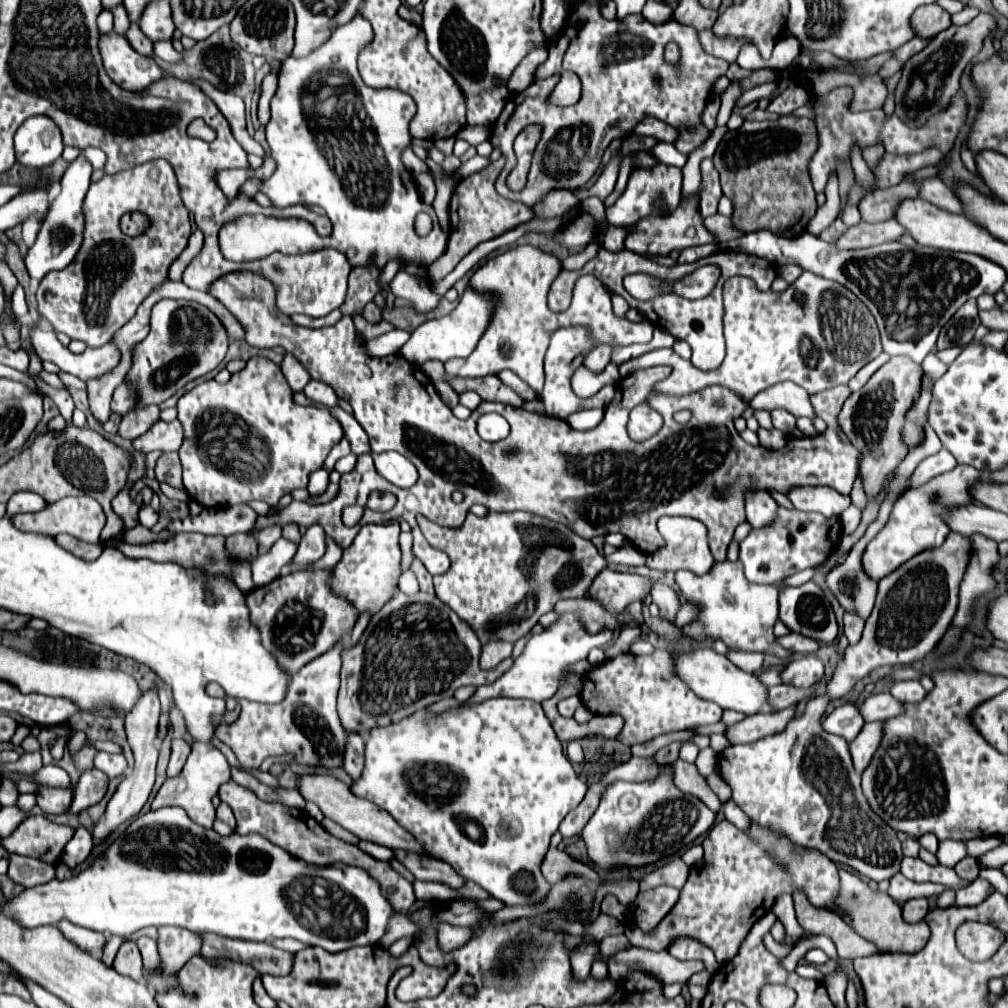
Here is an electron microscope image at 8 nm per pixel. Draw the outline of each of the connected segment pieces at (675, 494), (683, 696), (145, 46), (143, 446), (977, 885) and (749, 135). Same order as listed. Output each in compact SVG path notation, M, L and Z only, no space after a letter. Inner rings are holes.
M229 272L221 278L217 278L209 294L219 300L243 326L245 330L245 340L247 344L255 348L273 348L273 346L283 346L287 352L295 354L303 366L307 366L307 372L315 380L327 382L339 398L347 400L353 406L353 416L357 422L363 426L363 430L369 436L371 450L375 454L381 452L399 452L403 454L417 470L419 478L411 488L397 488L389 484L373 464L373 458L369 454L359 456L357 464L351 472L341 476L341 488L335 500L329 504L309 504L309 502L291 502L287 508L281 508L275 516L259 516L255 522L255 528L251 528L247 534L257 536L263 528L279 524L281 528L287 524L297 524L303 528L309 528L313 524L319 524L329 538L333 538L341 548L347 548L355 534L357 526L345 526L341 520L341 512L347 506L359 504L365 512L363 518L359 520L359 526L375 522L375 524L385 524L385 522L409 522L413 530L413 554L425 564L425 568L437 576L443 570L449 568L449 558L445 552L433 548L425 536L421 534L421 528L417 524L417 516L425 516L427 520L441 524L441 526L459 526L463 524L469 508L473 504L483 504L489 510L495 512L511 512L511 510L525 510L533 512L537 516L549 518L553 522L569 526L575 534L591 540L595 536L607 536L611 532L621 532L637 550L643 554L655 552L655 548L663 546L663 538L659 536L655 524L661 516L665 514L679 514L679 516L691 516L701 520L707 530L709 530L709 548L713 552L715 560L723 560L727 554L727 546L733 540L735 528L745 522L745 500L743 494L745 490L753 488L763 488L763 490L777 490L781 494L787 494L789 488L793 486L831 486L841 494L849 494L853 488L853 480L859 470L859 452L851 444L843 444L837 436L837 414L851 394L847 386L831 388L827 392L819 392L811 396L811 404L817 412L819 418L827 422L827 430L819 436L813 438L789 438L787 446L781 450L767 450L761 446L751 446L747 444L739 432L733 426L733 404L741 404L731 390L723 386L709 386L703 388L695 394L673 398L673 396L655 396L649 399L647 396L653 392L653 386L667 378L671 374L669 366L651 366L643 370L635 370L631 376L623 378L615 386L615 398L611 404L605 408L603 420L587 432L573 430L565 420L553 418L553 416L543 416L535 412L525 412L523 408L515 408L509 404L501 402L481 402L479 408L473 410L473 414L467 420L459 420L453 416L451 408L439 398L439 394L433 390L433 382L413 364L407 364L401 354L389 354L383 358L369 358L365 354L365 342L353 328L353 318L343 316L337 324L325 326L319 330L313 328L303 328L293 324L293 320L287 314L281 314L275 308L275 286L267 284L263 276L255 276L251 272ZM649 402L653 410L657 410L663 416L663 428L657 432L651 440L647 442L633 442L627 434L627 420L631 410L643 403ZM677 410L689 410L693 416L691 420L681 426L673 420L673 414ZM487 412L497 412L505 416L505 420L511 424L511 434L501 440L501 442L483 442L483 438L477 434L477 420L487 414ZM373 490L383 490L383 492L393 492L397 496L397 504L389 512L373 512L367 508L367 498ZM459 490L463 492L463 502L453 502L451 494Z
M657 642L655 652L649 656L619 654L615 658L607 658L599 666L591 666L587 676L583 676L581 700L593 714L619 714L625 724L617 736L617 742L629 748L633 744L653 740L659 734L719 722L723 712L717 704L691 694L691 690L677 676L673 676L667 642Z
M137 22L129 26L129 30L127 30L127 40L129 40L129 44L131 44L139 54L153 58L153 42L139 30Z
M159 419L143 434L143 441L136 441L136 447L133 448L145 454L153 450L175 452L179 450L181 440L183 440L183 428L177 420L165 422Z
M977 878L973 880L971 886L963 888L957 892L957 904L959 906L975 906L979 902L983 902L987 898L987 890L989 890L989 882L983 880L983 878Z
M793 114L765 122L745 120L741 128L727 130L715 154L723 154L723 182L733 184L733 226L741 232L765 228L787 238L803 234L809 224L809 202L811 218L817 210L815 190L809 176L809 160L817 152L817 146L815 122ZM793 220L797 224L797 234Z

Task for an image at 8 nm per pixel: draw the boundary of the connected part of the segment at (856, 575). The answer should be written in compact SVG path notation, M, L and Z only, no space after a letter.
M863 536L853 546L845 564L839 568L833 568L827 574L827 586L837 596L841 606L845 610L859 612L863 618L867 618L871 614L875 594L877 594L877 584L873 580L867 580L867 574L863 572L863 566L859 560L867 542L869 542L869 538Z

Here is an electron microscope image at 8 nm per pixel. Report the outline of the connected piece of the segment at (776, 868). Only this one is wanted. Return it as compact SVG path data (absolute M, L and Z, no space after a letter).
M727 820L717 822L709 830L707 838L703 840L703 850L705 850L703 860L691 866L689 880L683 886L677 904L661 920L657 930L651 934L645 934L637 926L625 928L625 936L631 940L633 946L665 950L673 938L691 936L691 938L697 938L699 942L703 942L705 946L709 946L715 952L715 958L719 964L725 964L737 954L737 950L739 950L741 942L745 940L747 932L751 930L751 926L765 912L771 910L771 906L779 894L793 894L795 890L801 890L813 906L827 906L835 900L835 888L839 888L839 876L837 876L835 862L831 862L827 856L823 856L821 852L817 852L813 848L799 848L797 844L791 844L791 840L787 840L785 836L775 836L775 832L771 832L771 828L767 828L767 826L763 828L761 824L755 824L755 822L749 822L747 830L739 830L737 826L733 826Z

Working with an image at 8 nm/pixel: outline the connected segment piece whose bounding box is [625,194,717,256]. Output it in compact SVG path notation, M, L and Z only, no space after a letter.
M696 194L683 198L679 206L671 212L671 216L665 218L655 218L647 216L641 218L635 226L627 226L627 236L625 236L625 248L637 254L649 252L649 254L661 254L667 256L671 250L685 250L691 246L701 246L701 244L715 244L715 236L705 228L701 212L699 212L699 199Z

